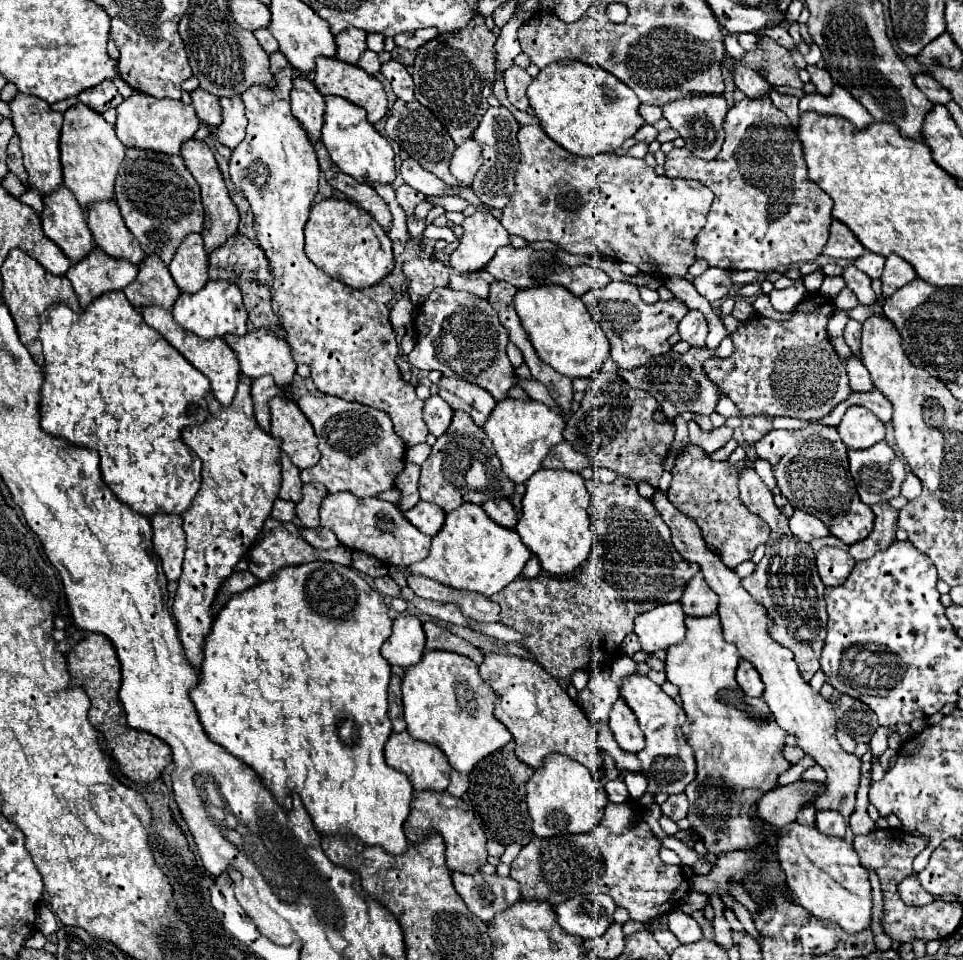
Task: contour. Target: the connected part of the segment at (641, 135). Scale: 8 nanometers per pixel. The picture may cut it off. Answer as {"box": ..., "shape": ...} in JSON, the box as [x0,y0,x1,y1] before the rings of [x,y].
{"box":[634,124,658,142],"shape":[[[644,124],[644,126],[634,134],[634,140],[636,140],[636,142],[652,142],[652,140],[656,140],[656,136],[658,136],[656,128],[650,126],[650,124]]]}

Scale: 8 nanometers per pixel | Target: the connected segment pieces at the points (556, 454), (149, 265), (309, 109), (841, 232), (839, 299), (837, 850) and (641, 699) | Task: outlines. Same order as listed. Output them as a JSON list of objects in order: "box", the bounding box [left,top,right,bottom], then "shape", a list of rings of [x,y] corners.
[{"box":[542,442,590,472],"shape":[[[562,442],[556,448],[552,448],[552,452],[542,462],[542,468],[570,470],[570,472],[582,472],[588,466],[590,466],[588,456],[580,456],[580,452],[576,452],[576,448],[572,448],[568,442]]]},{"box":[124,256,180,310],"shape":[[[146,256],[138,266],[138,278],[124,288],[126,298],[136,310],[144,306],[162,306],[172,310],[172,304],[180,296],[168,266],[158,256]]]},{"box":[292,74,324,140],"shape":[[[298,74],[294,78],[292,90],[292,114],[300,120],[310,140],[320,138],[322,116],[324,116],[324,98],[318,88],[308,80],[306,74]]]},{"box":[824,220,864,260],"shape":[[[832,220],[830,238],[828,238],[828,244],[824,246],[824,254],[834,256],[834,258],[854,260],[864,254],[864,246],[856,240],[856,236],[852,236],[852,232],[848,232],[846,224]]]},{"box":[834,288,858,310],"shape":[[[844,288],[836,298],[834,298],[834,304],[838,310],[850,310],[850,308],[856,308],[858,306],[858,298],[856,294],[850,290],[850,288]]]},{"box":[778,822,872,934],"shape":[[[792,822],[784,828],[784,836],[778,840],[778,860],[792,896],[796,896],[796,902],[812,916],[838,924],[846,934],[858,934],[870,928],[872,890],[868,870],[860,864],[854,848],[846,840],[824,836],[818,828]]]},{"box":[622,674,696,794],"shape":[[[640,674],[630,676],[622,686],[622,694],[626,698],[626,704],[636,714],[638,724],[646,736],[646,748],[640,750],[636,756],[642,764],[642,774],[648,780],[648,792],[650,794],[684,792],[684,788],[696,778],[694,754],[692,754],[692,748],[686,744],[684,734],[680,730],[680,726],[686,720],[684,710],[668,694],[664,694],[662,688],[656,686],[648,676],[640,676]]]}]

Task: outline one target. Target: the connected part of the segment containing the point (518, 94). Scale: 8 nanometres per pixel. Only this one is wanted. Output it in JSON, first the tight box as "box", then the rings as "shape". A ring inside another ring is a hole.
{"box":[504,64,532,112],"shape":[[[512,64],[512,68],[508,68],[508,70],[504,72],[504,82],[506,82],[506,90],[508,90],[510,102],[512,102],[516,108],[528,112],[528,110],[530,110],[530,102],[528,102],[528,96],[526,96],[526,88],[528,88],[530,82],[532,82],[530,74],[528,74],[524,68]]]}

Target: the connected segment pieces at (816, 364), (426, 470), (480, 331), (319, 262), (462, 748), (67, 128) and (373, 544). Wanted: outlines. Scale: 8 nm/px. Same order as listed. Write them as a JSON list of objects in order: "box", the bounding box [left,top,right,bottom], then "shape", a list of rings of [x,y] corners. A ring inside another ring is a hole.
[{"box":[704,292,850,420],"shape":[[[816,292],[796,306],[790,320],[768,320],[756,314],[732,334],[734,352],[730,358],[704,362],[706,376],[736,404],[742,416],[764,414],[818,420],[850,396],[846,370],[830,344],[820,308],[832,308],[832,300]],[[800,308],[816,310],[802,312]]]},{"box":[420,412,514,512],"shape":[[[454,412],[452,424],[446,430],[444,436],[436,440],[432,446],[432,454],[428,460],[422,464],[422,476],[420,476],[420,498],[438,504],[444,512],[456,510],[464,502],[474,502],[482,504],[484,500],[500,498],[500,496],[510,496],[514,492],[514,484],[502,474],[500,460],[492,448],[492,442],[486,438],[484,430],[472,422],[472,418],[464,412]],[[474,464],[480,464],[484,468],[484,478],[480,488],[470,488],[466,482],[466,474]]]},{"box":[408,288,516,400],"shape":[[[436,288],[430,292],[428,300],[416,308],[414,316],[414,328],[416,328],[416,344],[414,350],[408,354],[408,362],[416,366],[422,372],[438,370],[446,378],[460,378],[470,384],[476,384],[484,390],[488,390],[496,400],[508,398],[508,390],[516,386],[516,374],[512,364],[508,362],[506,356],[506,346],[508,346],[508,332],[502,328],[494,308],[490,306],[488,300],[462,292],[462,290],[452,290],[452,288]]]},{"box":[306,198,394,288],"shape":[[[328,198],[312,206],[306,224],[306,254],[326,274],[352,288],[368,288],[386,278],[394,268],[392,242],[372,216],[348,200]]]},{"box":[402,652,512,776],"shape":[[[424,652],[418,664],[406,668],[402,678],[402,702],[408,734],[414,740],[440,748],[450,760],[450,766],[464,776],[472,774],[478,762],[512,740],[508,728],[494,716],[494,692],[480,678],[478,666],[466,656]]]},{"box":[60,104,126,208],"shape":[[[76,104],[64,112],[64,126],[60,130],[60,162],[64,170],[64,186],[74,194],[82,208],[88,204],[114,200],[114,184],[124,162],[126,146],[118,140],[116,130],[108,124],[102,114],[92,112],[84,104]]]},{"box":[320,492,432,564],"shape":[[[352,492],[328,494],[320,506],[320,524],[332,530],[346,548],[366,552],[382,564],[414,564],[430,552],[432,538],[414,528],[396,504],[378,498],[358,498]]]}]

